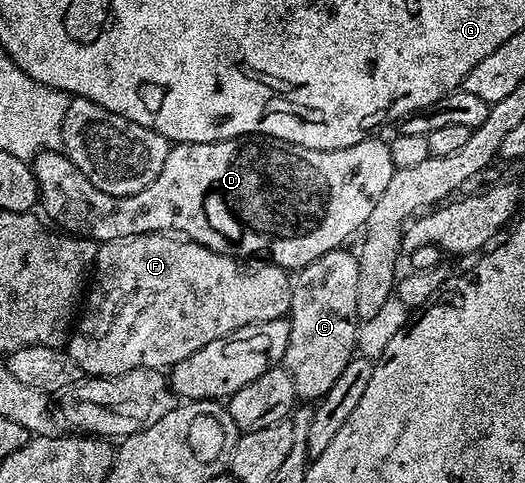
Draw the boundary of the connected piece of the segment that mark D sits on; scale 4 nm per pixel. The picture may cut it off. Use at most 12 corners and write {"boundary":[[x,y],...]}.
{"boundary":[[389,142],[176,143],[109,195],[61,150],[40,207],[99,244],[177,233],[283,269],[337,251],[392,181]]}

